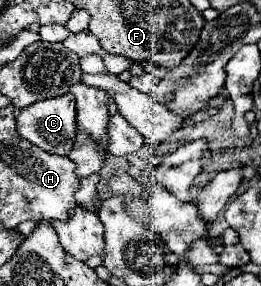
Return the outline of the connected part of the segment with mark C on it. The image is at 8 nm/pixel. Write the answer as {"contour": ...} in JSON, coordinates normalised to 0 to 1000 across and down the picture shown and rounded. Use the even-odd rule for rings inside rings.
{"contour":[[[272,325],[241,339],[203,339],[203,346],[165,346],[142,353],[119,374],[96,374],[65,402],[65,458],[88,486],[119,493],[126,507],[218,535],[218,542],[257,542],[280,514],[287,486],[287,346]]]}

